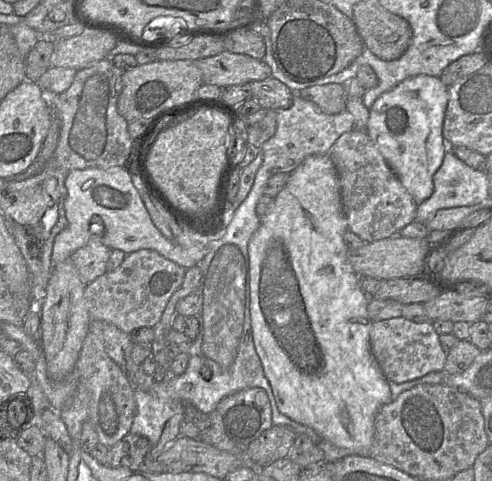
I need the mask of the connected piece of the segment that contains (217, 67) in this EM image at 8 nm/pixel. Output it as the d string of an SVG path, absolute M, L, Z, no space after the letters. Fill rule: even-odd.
M226 50L194 62L202 72L203 83L223 89L272 77L270 67L263 60Z

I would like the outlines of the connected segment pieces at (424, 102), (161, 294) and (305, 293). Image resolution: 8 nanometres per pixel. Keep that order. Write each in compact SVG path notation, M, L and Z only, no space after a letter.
M421 74L381 94L369 109L367 133L416 204L432 195L433 176L448 151L442 134L447 102L448 87L440 77Z
M142 249L127 254L115 271L106 272L86 285L84 297L91 320L111 323L129 335L138 328L154 328L168 301L181 287L185 271L184 267L154 250Z
M329 154L307 157L289 173L285 187L248 244L251 327L279 411L314 429L335 446L349 450L350 455L369 456L376 415L393 397L389 380L371 352L370 297L362 290L360 276L348 260L344 242L347 229L339 179Z

